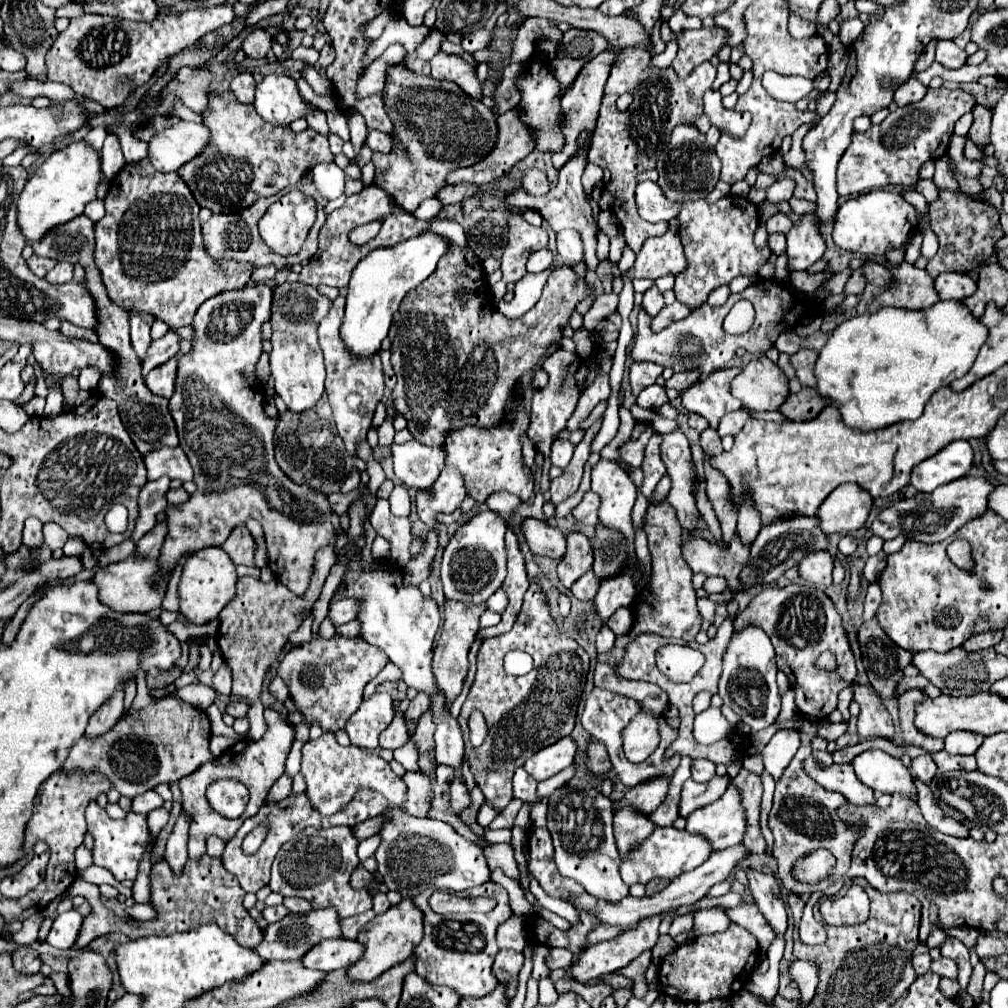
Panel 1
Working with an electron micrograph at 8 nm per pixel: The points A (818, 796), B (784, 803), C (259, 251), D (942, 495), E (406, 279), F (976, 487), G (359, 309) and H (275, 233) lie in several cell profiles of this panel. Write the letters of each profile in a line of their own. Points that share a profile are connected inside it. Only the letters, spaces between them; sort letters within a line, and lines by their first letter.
A B
C
D F
E G
H

